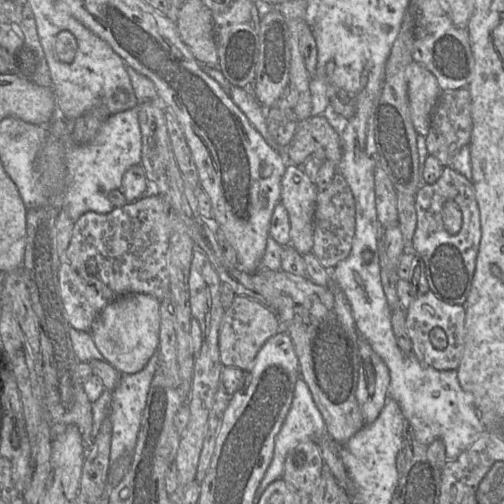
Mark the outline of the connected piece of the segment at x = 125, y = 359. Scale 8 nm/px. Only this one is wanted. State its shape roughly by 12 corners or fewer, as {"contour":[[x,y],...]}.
{"contour":[[127,293],[90,334],[120,373],[142,370],[158,348],[160,301]]}

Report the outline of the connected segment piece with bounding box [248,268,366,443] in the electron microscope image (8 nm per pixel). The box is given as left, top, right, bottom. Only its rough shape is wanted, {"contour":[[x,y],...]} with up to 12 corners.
{"contour":[[248,273],[280,319],[326,433],[364,426],[360,351],[342,290]]}

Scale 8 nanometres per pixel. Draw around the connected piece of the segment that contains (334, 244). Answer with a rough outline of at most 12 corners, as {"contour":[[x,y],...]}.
{"contour":[[336,174],[317,193],[311,253],[332,269],[352,249],[356,202]]}

